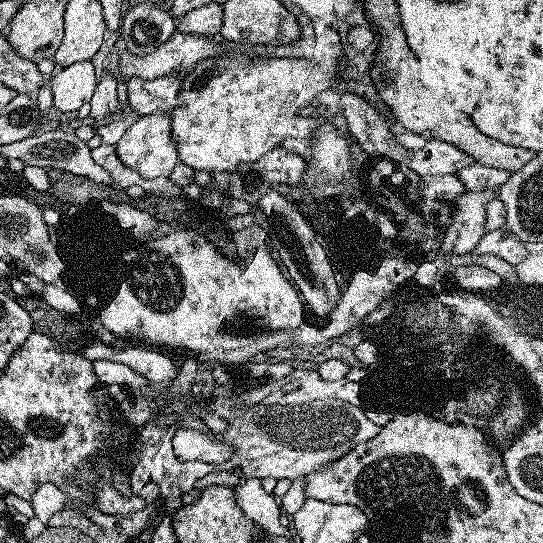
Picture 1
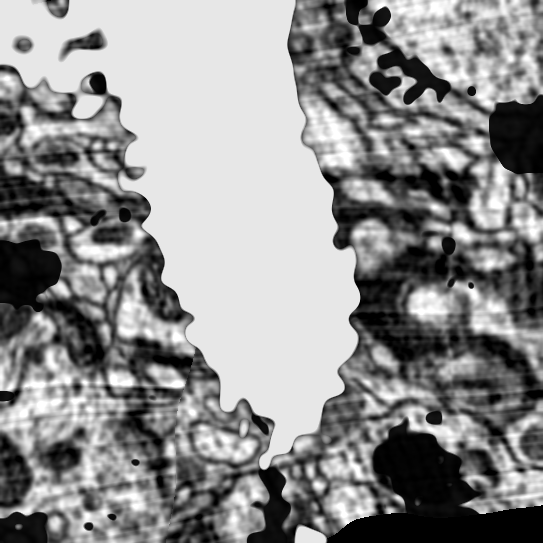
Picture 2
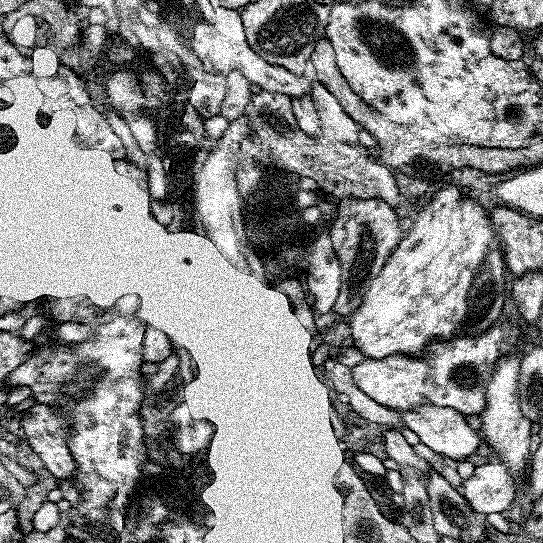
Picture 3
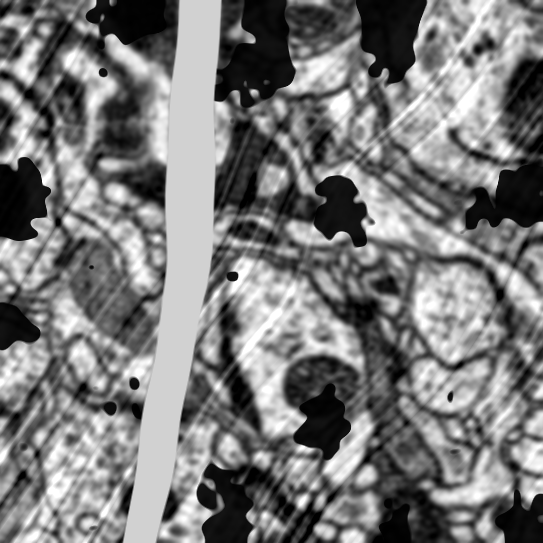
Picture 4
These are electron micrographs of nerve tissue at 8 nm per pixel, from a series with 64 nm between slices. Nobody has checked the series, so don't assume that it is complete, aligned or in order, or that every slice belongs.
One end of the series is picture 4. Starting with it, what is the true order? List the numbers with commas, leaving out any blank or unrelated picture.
4, 2, 1, 3

